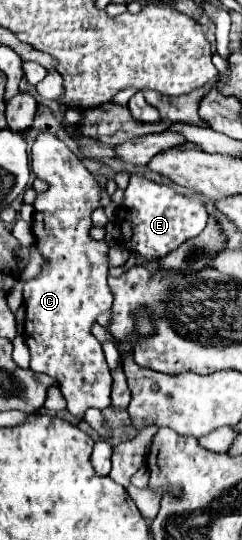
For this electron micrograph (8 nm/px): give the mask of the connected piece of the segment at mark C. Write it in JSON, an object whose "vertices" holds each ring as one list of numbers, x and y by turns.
{"vertices":[[39,134,33,150,31,150,31,166,37,178,47,182,47,190,39,192,33,208,33,236,37,240,39,252,45,256,43,270,37,278,25,282,23,288,23,302,25,302,25,342,31,352,31,370,49,374,57,378,61,386,61,394,67,400,67,410,73,416,83,418,83,412,87,408,99,408,105,410,109,406,109,394,111,394,111,372,105,362,105,354,101,348,101,342,91,334,93,324,97,322,97,316,107,312,113,302,111,288,107,286,107,242,97,242,91,238,91,214,101,206,101,192,103,188,95,180,95,176,83,166,83,162,57,138,51,134]]}

